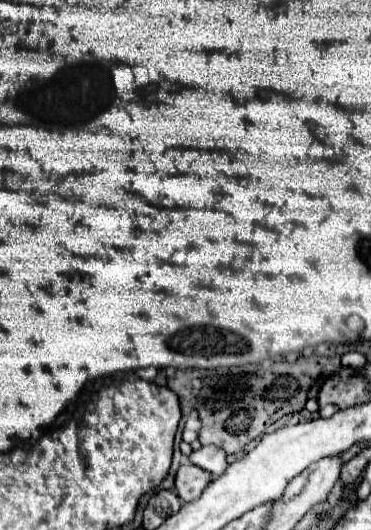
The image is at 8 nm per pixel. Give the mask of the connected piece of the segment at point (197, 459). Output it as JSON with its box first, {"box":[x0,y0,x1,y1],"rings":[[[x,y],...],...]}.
{"box":[190,446,230,476],"rings":[[[202,446],[200,450],[194,450],[194,454],[190,456],[190,462],[212,472],[214,476],[224,474],[224,470],[228,470],[230,466],[228,454],[218,446]]]}

